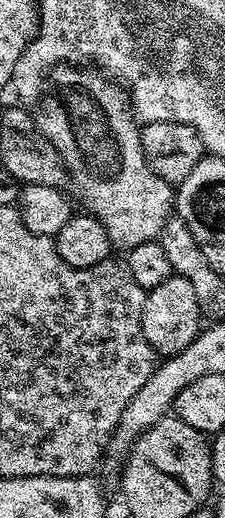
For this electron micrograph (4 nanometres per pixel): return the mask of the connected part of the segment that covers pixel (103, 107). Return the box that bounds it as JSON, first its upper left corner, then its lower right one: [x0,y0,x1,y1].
[36,64,176,252]

